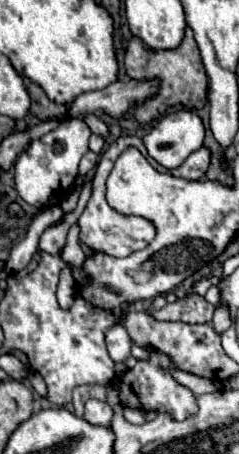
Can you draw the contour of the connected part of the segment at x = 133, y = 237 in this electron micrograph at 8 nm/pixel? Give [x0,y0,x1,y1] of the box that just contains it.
[79,136,155,256]

